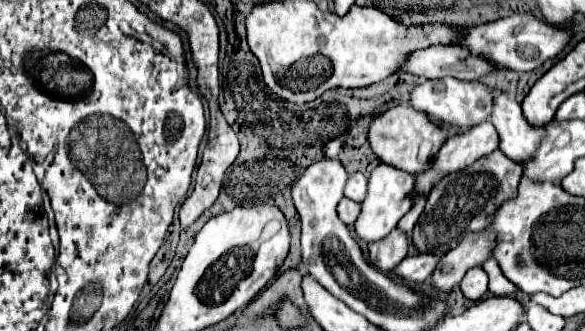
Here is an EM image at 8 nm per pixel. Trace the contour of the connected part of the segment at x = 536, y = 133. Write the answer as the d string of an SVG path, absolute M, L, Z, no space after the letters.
M496 92L494 96L490 120L500 134L500 150L520 164L532 158L546 134L546 126L528 124L520 104L504 92Z

